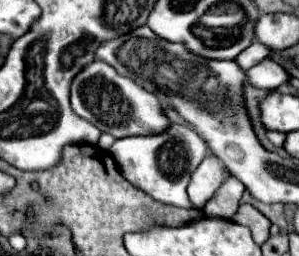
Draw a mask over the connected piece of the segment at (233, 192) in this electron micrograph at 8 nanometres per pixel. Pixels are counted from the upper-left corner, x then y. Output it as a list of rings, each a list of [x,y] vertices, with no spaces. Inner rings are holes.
[[[230,177],[230,181],[226,181],[226,185],[222,185],[222,189],[218,189],[218,193],[214,193],[214,197],[204,205],[204,213],[208,217],[232,217],[238,209],[240,197],[244,193],[244,185],[236,179]]]

